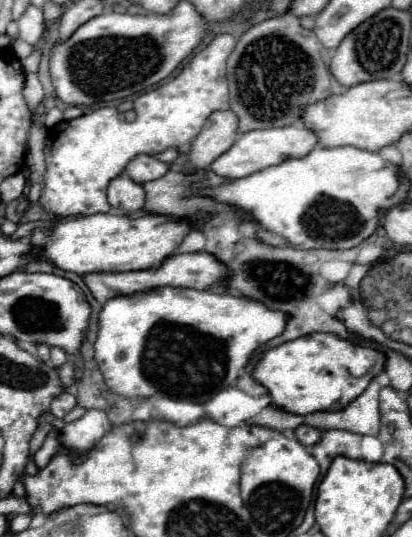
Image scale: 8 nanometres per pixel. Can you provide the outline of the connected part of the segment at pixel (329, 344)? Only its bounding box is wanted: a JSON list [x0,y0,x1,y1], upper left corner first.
[254,332,384,414]

